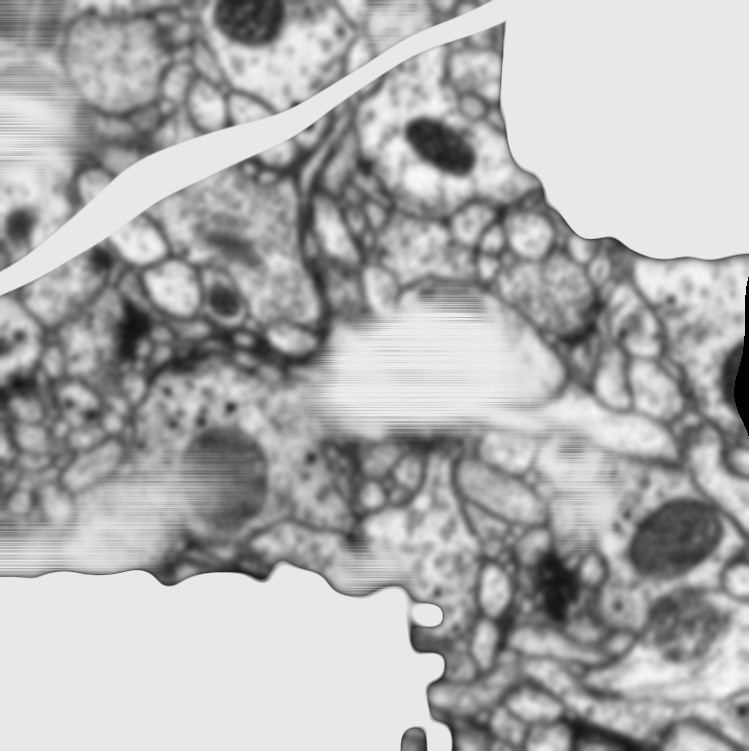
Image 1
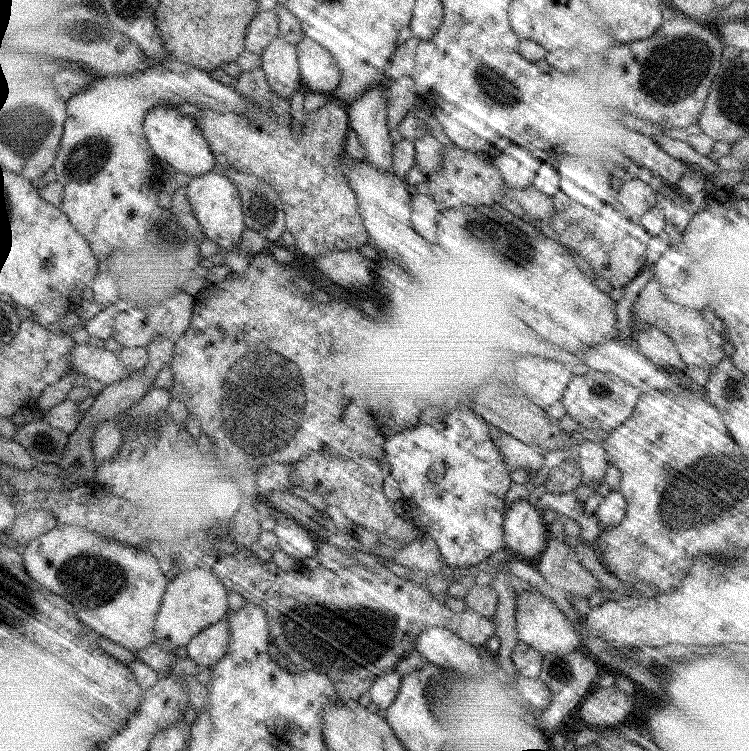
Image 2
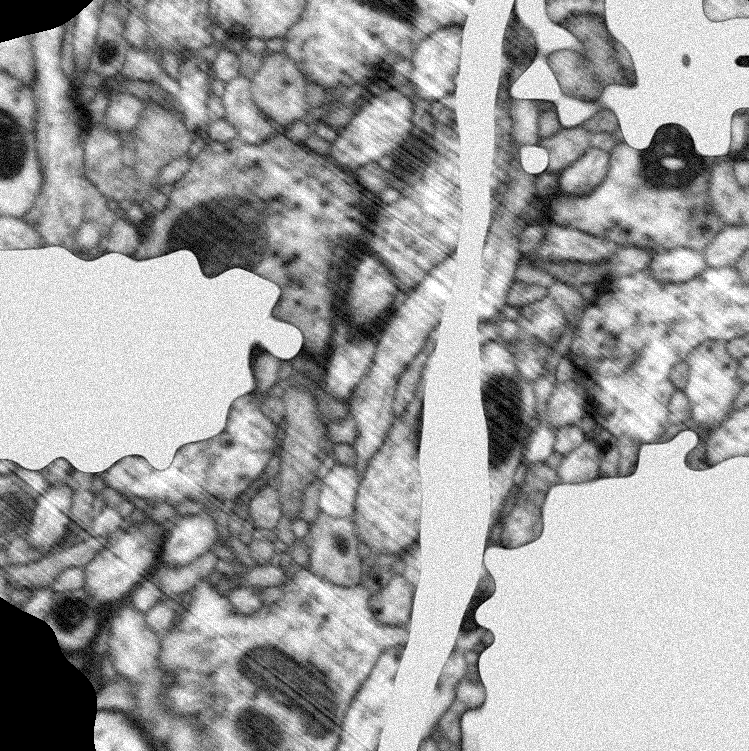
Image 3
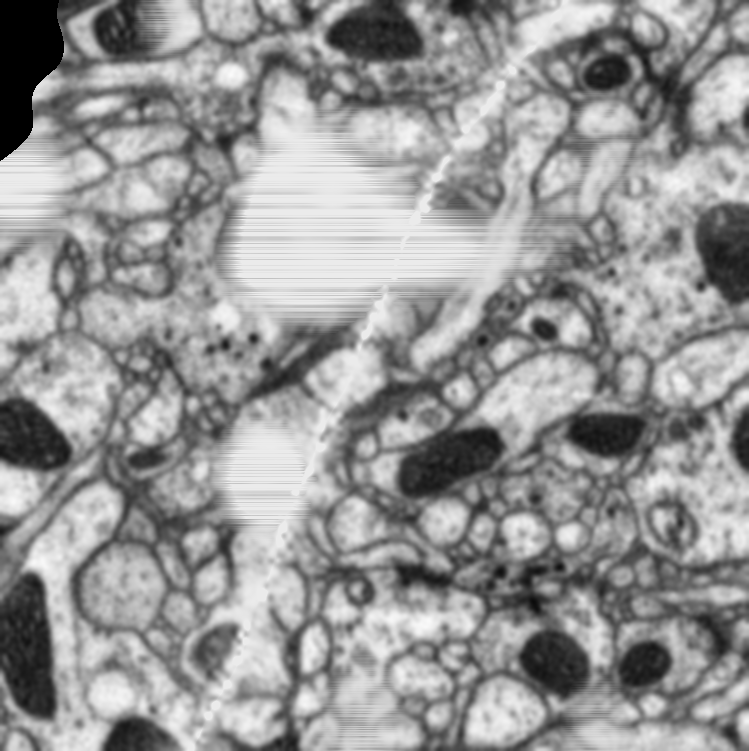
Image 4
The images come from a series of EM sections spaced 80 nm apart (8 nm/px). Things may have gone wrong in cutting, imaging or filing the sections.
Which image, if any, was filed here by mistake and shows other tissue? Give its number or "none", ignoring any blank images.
none

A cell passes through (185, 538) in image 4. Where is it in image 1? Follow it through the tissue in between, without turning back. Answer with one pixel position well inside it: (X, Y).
(210, 107)

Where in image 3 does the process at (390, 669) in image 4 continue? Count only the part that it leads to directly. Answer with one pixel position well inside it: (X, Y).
(711, 386)

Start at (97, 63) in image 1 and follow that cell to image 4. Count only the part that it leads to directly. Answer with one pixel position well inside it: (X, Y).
(124, 586)

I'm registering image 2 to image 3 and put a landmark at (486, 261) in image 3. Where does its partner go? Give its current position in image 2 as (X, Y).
(362, 186)

